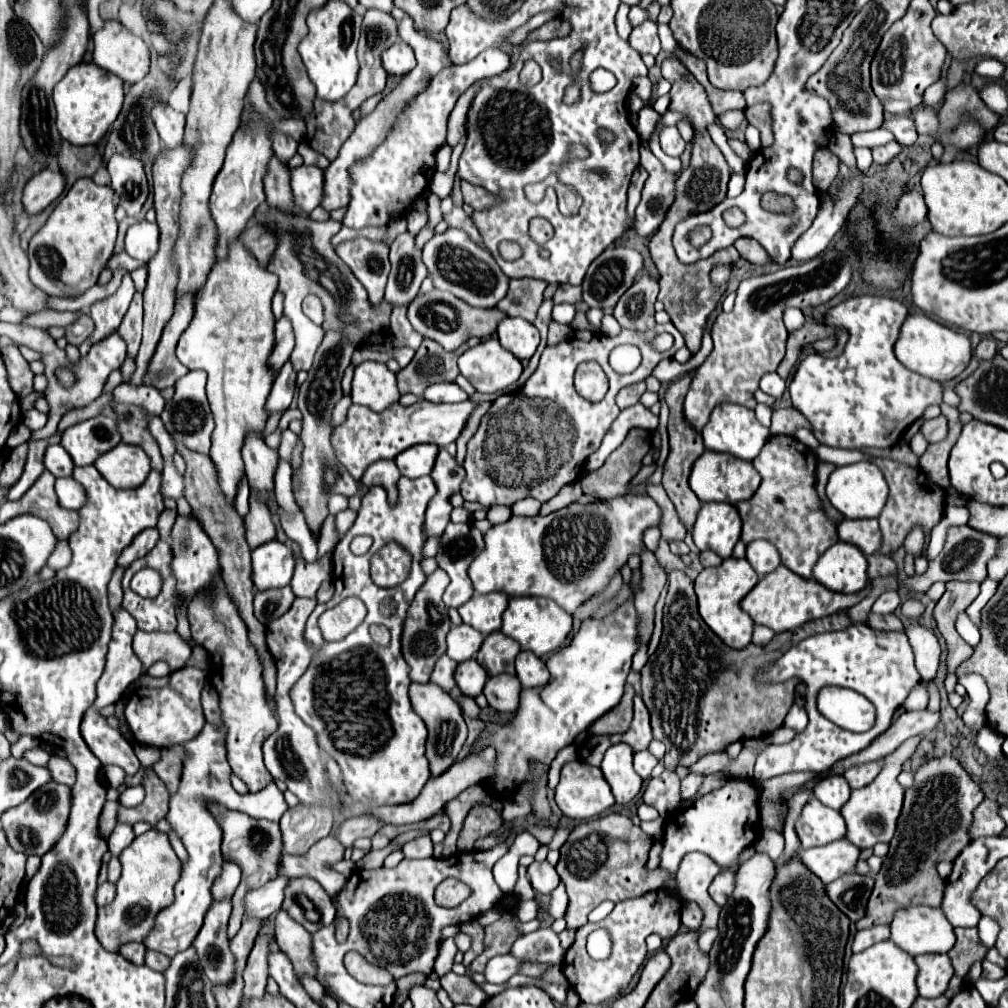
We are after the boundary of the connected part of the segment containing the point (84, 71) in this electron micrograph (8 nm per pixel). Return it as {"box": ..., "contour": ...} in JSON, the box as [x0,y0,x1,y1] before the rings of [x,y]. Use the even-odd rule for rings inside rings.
{"box":[54,62,124,146],"contour":[[[80,62],[54,86],[54,104],[56,104],[56,126],[64,140],[76,146],[100,142],[112,122],[118,118],[124,102],[124,82],[96,64]]]}

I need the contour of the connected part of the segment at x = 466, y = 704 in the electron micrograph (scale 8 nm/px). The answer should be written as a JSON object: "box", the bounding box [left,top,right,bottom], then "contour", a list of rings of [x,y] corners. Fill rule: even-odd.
{"box":[454,696,480,718],"contour":[[[460,696],[460,698],[454,698],[454,700],[462,706],[462,714],[464,714],[464,716],[470,716],[470,718],[476,718],[476,716],[478,716],[480,708],[476,706],[476,702],[474,702],[472,698],[468,698],[468,696]]]}

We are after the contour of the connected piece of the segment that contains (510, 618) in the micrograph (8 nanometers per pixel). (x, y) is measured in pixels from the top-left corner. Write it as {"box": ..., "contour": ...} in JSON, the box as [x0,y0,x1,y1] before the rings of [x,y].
{"box":[500,598,572,658],"contour":[[[510,598],[508,608],[504,610],[502,616],[502,628],[500,628],[506,636],[514,638],[522,650],[530,650],[534,652],[538,658],[546,658],[548,654],[556,652],[566,636],[572,630],[572,616],[566,614],[554,600],[550,598]]]}

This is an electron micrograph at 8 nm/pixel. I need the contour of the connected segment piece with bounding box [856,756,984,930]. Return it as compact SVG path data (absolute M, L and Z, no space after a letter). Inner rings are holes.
M934 758L918 768L914 786L906 790L904 808L898 820L898 834L894 834L890 852L876 876L866 916L856 922L858 930L876 924L890 924L894 912L910 904L926 902L928 906L940 906L946 884L940 880L936 864L946 858L958 858L958 854L970 844L968 826L972 822L974 808L982 800L982 790L956 758Z

